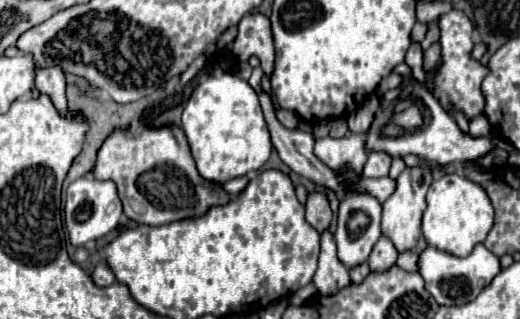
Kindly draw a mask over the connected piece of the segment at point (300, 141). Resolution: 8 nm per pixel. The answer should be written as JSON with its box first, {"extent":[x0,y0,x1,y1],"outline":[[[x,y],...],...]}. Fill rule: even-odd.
{"extent":[259,91,343,197],"outline":[[[265,91],[259,93],[259,103],[261,103],[263,115],[265,115],[269,133],[271,133],[271,143],[277,149],[281,161],[287,163],[295,173],[315,181],[321,187],[333,189],[337,193],[337,197],[343,197],[341,183],[339,183],[337,175],[333,173],[333,169],[323,165],[313,153],[313,143],[315,143],[313,135],[307,131],[301,131],[301,129],[295,129],[295,131],[285,129],[279,123],[271,97]]]}

